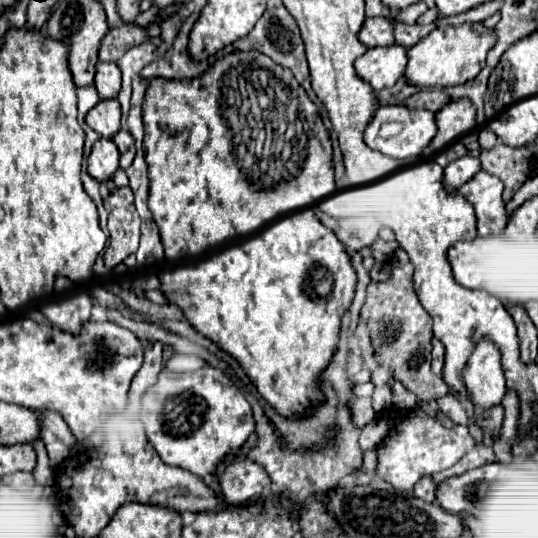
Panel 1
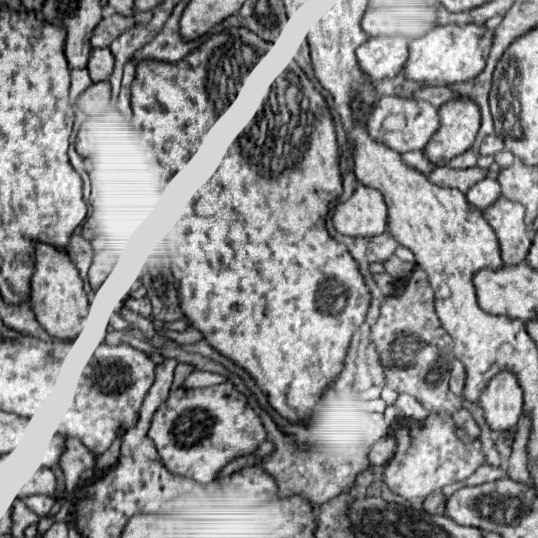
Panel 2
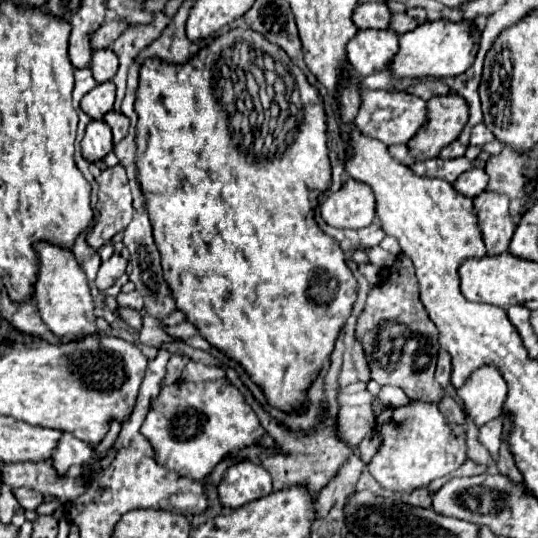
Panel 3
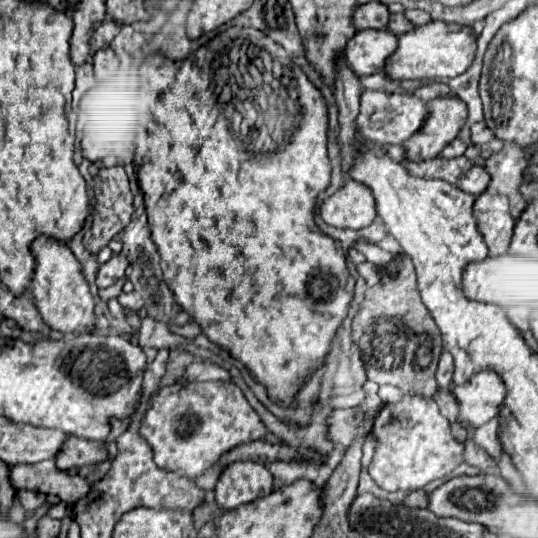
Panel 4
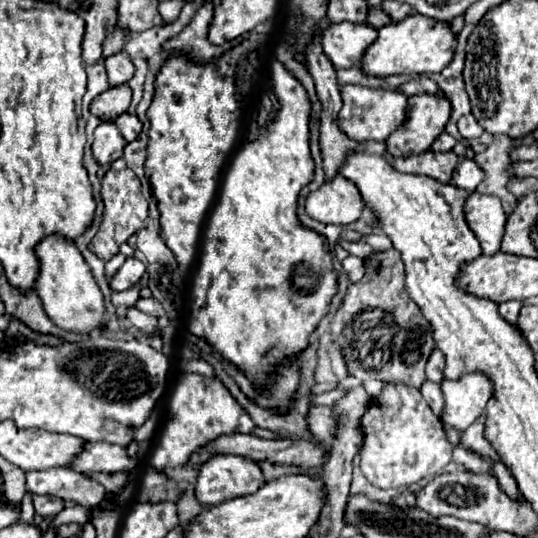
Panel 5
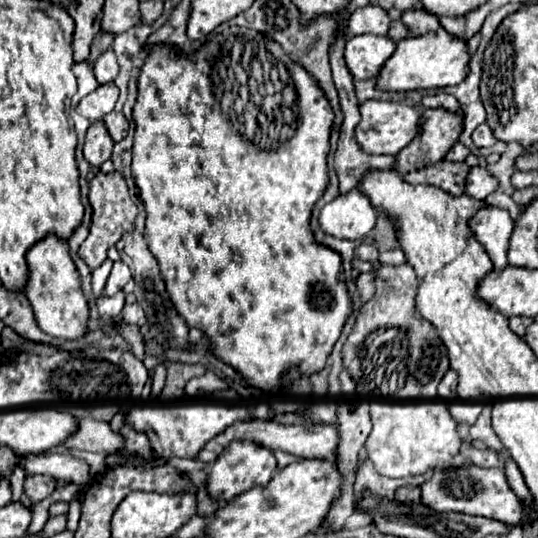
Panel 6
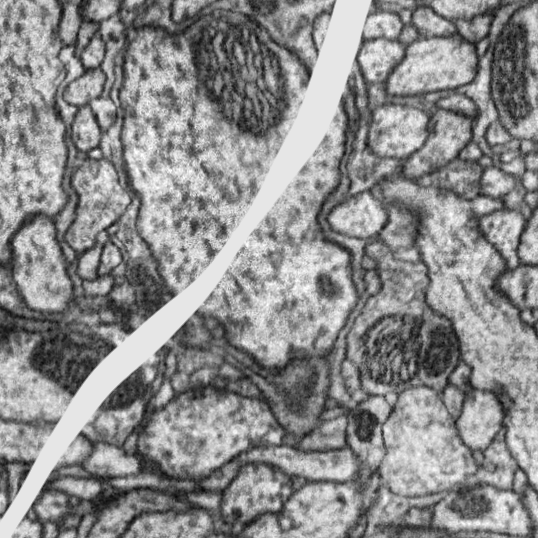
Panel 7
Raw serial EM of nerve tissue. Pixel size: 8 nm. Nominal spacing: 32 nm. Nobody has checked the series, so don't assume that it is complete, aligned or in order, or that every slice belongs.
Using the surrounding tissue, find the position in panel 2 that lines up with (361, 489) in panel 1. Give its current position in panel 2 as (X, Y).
(373, 500)

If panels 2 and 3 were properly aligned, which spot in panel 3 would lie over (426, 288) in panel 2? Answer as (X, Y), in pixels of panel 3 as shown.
(411, 278)

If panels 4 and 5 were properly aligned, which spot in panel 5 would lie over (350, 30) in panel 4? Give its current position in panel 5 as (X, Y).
(327, 22)

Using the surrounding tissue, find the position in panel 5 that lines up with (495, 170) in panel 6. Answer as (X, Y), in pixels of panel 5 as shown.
(485, 158)

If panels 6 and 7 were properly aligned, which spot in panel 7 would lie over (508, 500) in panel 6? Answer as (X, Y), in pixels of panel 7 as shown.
(523, 517)

